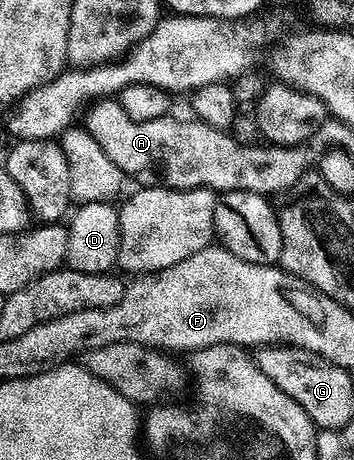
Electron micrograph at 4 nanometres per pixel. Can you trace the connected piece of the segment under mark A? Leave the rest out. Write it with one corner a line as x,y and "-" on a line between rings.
119,98
97,99
82,116
82,126
98,141
102,153
122,169
122,173
140,187
169,187
171,191
189,191
199,187
207,187
209,191
223,193
225,191
249,191
265,197
273,197
279,193
287,193
293,185
309,170
308,147
297,145
282,147
279,145
245,145
234,141
228,131
219,131
210,125
200,122
195,117
175,119
169,113
162,117
154,117
154,121
134,121
122,109

